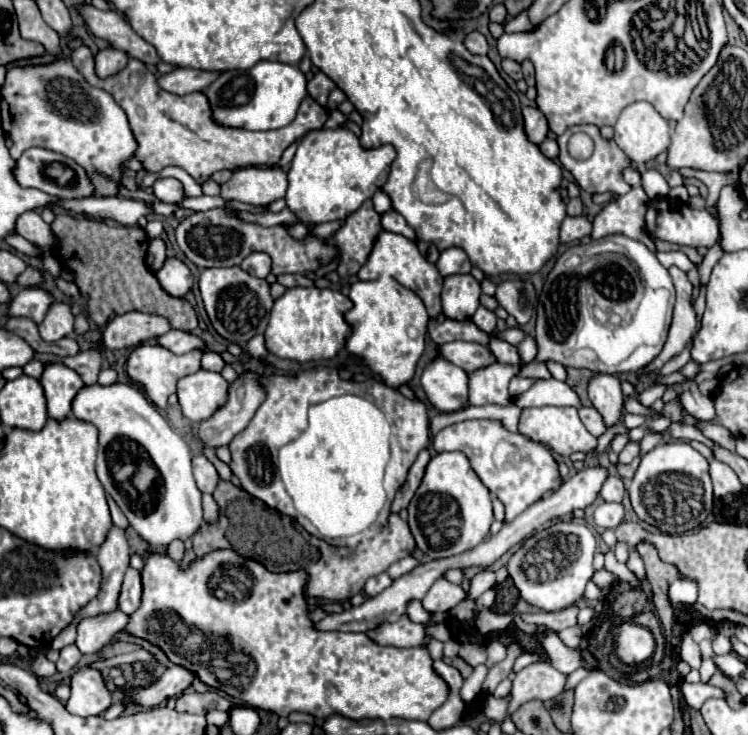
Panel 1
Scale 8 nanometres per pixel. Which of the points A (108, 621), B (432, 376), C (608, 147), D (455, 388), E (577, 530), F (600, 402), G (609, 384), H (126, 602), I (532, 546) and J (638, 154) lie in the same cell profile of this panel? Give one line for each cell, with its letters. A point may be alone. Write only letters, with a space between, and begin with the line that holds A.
A
B D
C
E I
F G
H
J

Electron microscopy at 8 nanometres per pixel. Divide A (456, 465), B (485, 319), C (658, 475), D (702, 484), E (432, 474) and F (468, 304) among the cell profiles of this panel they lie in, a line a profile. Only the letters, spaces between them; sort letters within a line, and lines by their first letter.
A E
B
C D
F

